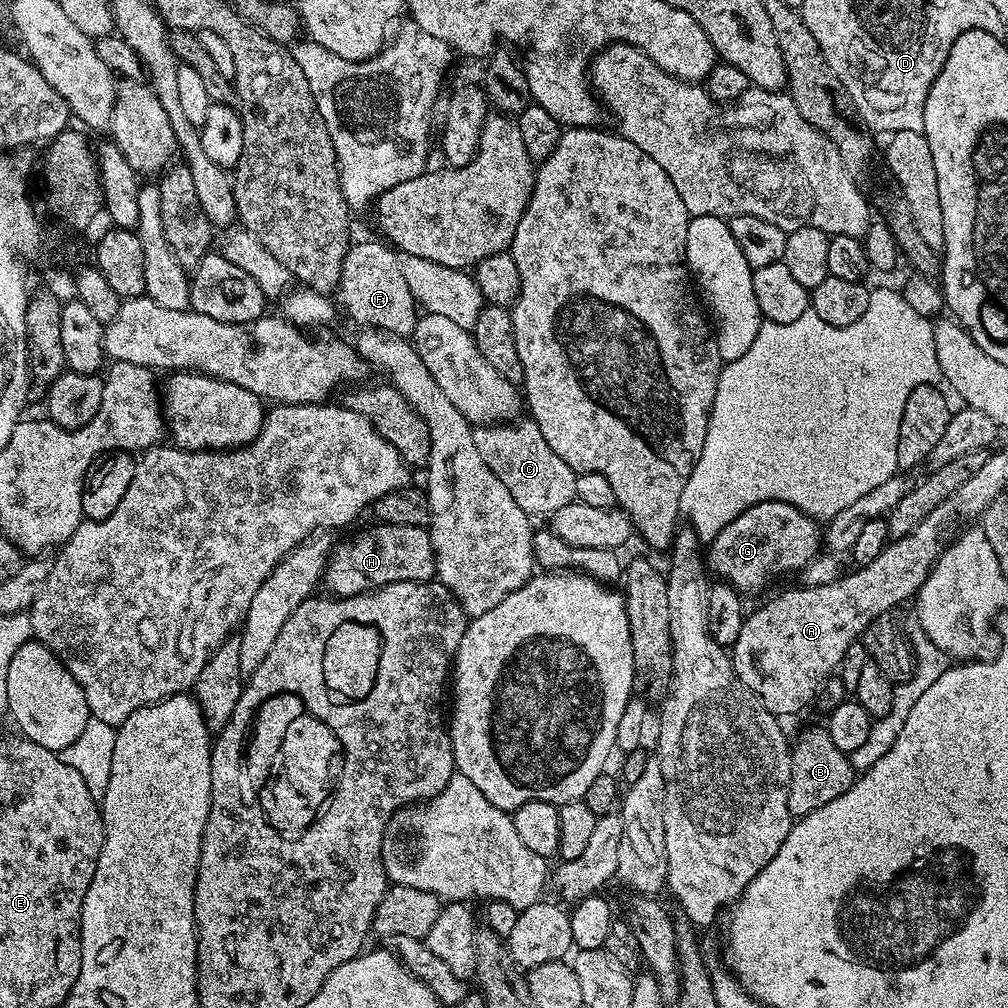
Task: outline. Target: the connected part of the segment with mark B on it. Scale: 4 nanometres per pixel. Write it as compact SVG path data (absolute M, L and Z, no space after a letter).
M808 728L801 734L790 748L792 754L792 769L788 783L788 809L793 817L805 816L818 806L833 801L847 790L853 783L856 773L852 768L849 755L838 750L831 741L828 732L823 728Z

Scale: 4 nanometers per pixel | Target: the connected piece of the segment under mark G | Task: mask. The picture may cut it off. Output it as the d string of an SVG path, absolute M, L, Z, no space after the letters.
M767 500L750 506L734 522L730 522L718 533L706 548L707 571L713 577L732 585L740 594L760 592L771 580L784 576L787 572L799 573L811 564L822 552L822 528L813 517L802 510L790 506L790 502Z

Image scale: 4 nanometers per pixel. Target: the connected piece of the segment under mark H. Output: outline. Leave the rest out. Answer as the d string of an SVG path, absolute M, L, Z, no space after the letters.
M377 523L376 528L368 528L357 534L353 540L340 544L331 549L328 564L324 567L322 584L333 597L357 596L363 592L373 592L376 588L390 586L394 582L418 582L419 584L431 581L436 575L436 555L432 539L427 527L394 526L393 524Z

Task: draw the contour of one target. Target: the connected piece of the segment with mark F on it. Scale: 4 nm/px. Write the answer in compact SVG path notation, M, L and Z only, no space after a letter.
M364 240L361 244L353 243L348 249L342 262L340 287L338 289L339 303L357 320L364 324L365 329L386 332L390 336L411 337L418 319L418 302L413 298L410 286L406 286L406 278L402 274L400 256L387 243L376 240Z

